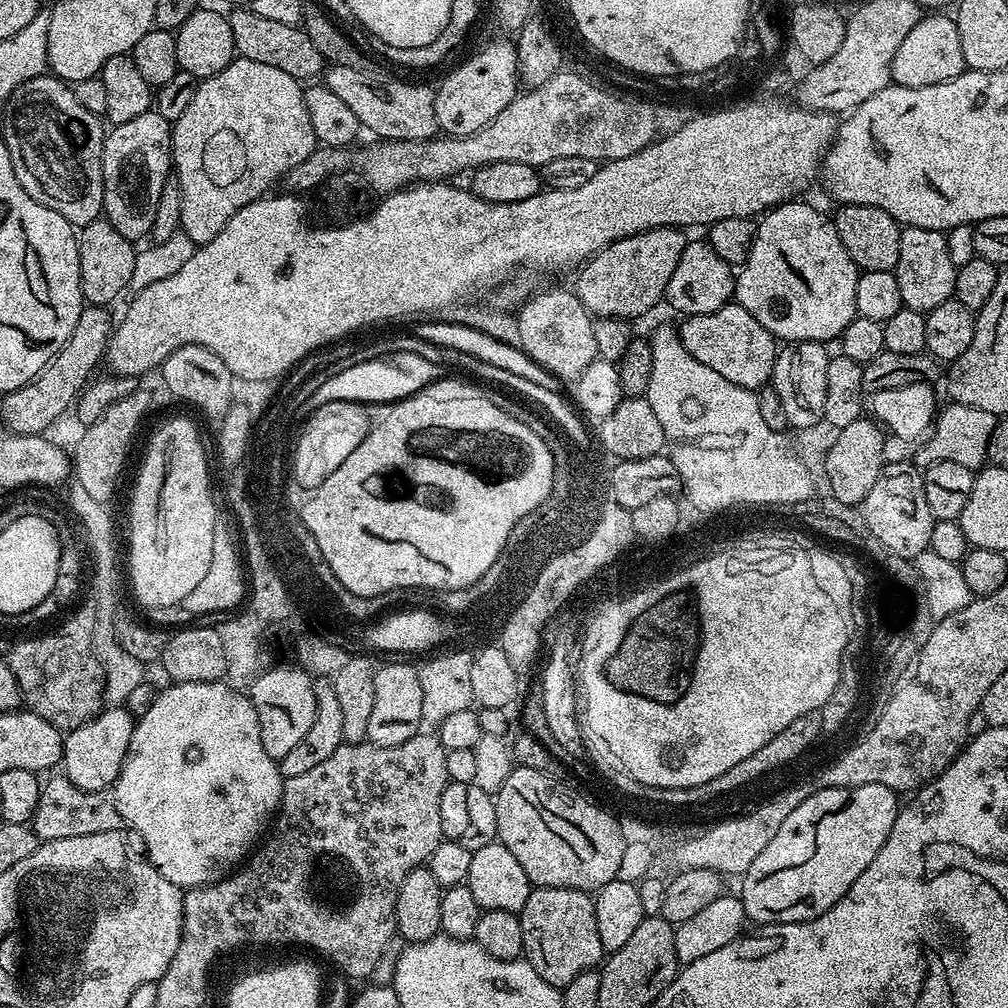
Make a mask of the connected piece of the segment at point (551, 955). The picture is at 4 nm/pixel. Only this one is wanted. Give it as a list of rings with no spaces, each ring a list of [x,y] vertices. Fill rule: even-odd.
[[[533,887],[526,906],[519,912],[524,943],[523,959],[528,961],[550,986],[563,990],[578,974],[601,967],[606,953],[598,938],[596,902],[589,893],[577,888]]]

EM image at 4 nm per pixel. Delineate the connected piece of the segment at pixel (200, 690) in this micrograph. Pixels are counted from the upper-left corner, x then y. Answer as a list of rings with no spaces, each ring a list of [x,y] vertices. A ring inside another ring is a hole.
[[[215,680],[181,684],[172,682],[167,686],[169,688],[165,692],[157,695],[150,710],[136,720],[114,793],[116,808],[125,825],[129,829],[138,826],[138,830],[146,832],[142,847],[148,851],[148,863],[156,867],[162,878],[170,878],[174,886],[187,890],[200,888],[204,884],[217,884],[253,851],[254,845],[261,839],[260,831],[267,824],[269,827],[270,821],[277,815],[285,779],[280,775],[279,763],[272,760],[270,754],[266,754],[266,746],[262,746],[258,714],[243,691],[236,691],[228,683]],[[168,780],[190,780],[190,784],[186,784],[190,788],[184,786],[182,792],[176,790],[174,794],[174,788],[166,788],[174,786],[168,784]]]

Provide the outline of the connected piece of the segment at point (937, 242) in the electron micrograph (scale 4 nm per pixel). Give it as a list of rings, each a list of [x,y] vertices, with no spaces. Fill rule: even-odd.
[[[910,227],[901,231],[895,274],[905,308],[927,314],[934,306],[942,306],[942,302],[953,299],[956,269],[954,262],[950,262],[950,250],[946,250],[945,233]]]

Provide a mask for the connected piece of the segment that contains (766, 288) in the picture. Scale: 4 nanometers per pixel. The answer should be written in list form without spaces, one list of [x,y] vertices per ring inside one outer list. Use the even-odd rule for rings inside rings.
[[[804,198],[787,200],[785,204],[777,204],[755,225],[749,256],[734,276],[734,300],[754,314],[777,341],[835,341],[857,315],[854,290],[858,290],[860,274],[861,269],[856,267],[854,258],[846,254],[842,238],[838,238],[835,219],[807,204]]]

